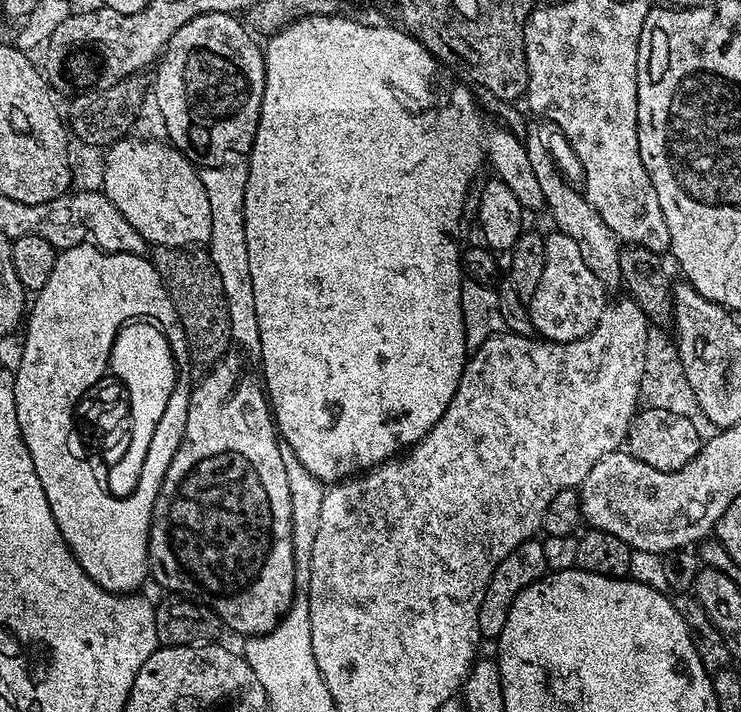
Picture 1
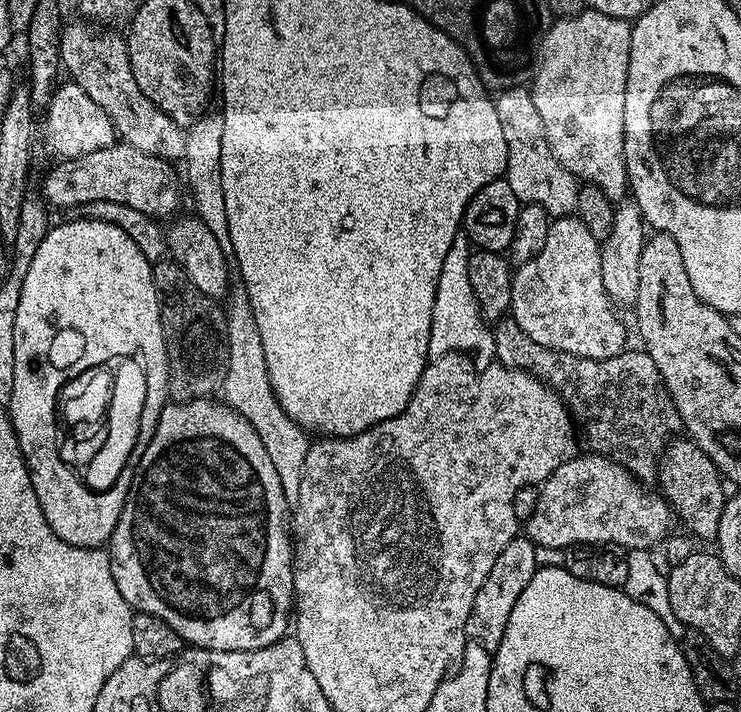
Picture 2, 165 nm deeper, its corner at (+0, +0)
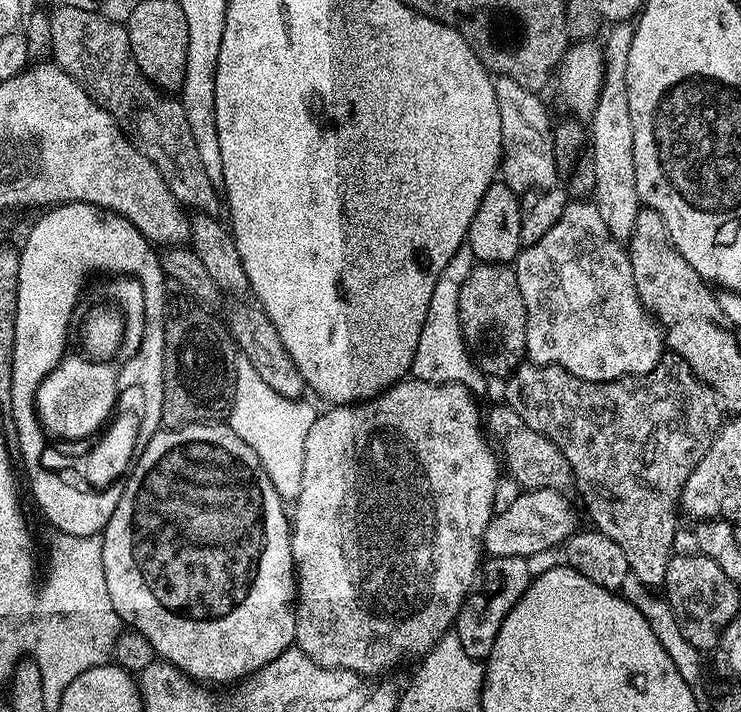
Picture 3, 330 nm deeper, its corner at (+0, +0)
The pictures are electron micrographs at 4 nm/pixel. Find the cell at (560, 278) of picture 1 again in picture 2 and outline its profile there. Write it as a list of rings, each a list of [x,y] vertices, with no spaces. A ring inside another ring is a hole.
[[[576,214],[555,217],[550,226],[550,235],[552,256],[530,258],[530,262],[519,265],[512,273],[511,319],[516,320],[534,342],[550,350],[579,356],[582,360],[605,360],[620,355],[625,351],[628,332],[616,313],[619,311],[609,298],[606,286],[602,286],[602,244],[590,234]]]

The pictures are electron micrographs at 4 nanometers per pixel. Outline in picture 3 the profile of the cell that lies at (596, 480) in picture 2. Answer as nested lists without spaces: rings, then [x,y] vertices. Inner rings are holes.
[[[554,488],[521,491],[517,500],[506,509],[497,511],[486,526],[483,551],[489,557],[527,557],[542,550],[559,549],[574,531],[568,500],[564,496],[567,495],[563,491]]]

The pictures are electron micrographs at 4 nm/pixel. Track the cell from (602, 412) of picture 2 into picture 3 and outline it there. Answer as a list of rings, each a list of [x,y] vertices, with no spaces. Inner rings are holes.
[[[665,354],[660,357],[660,361],[657,362],[656,369],[653,372],[647,372],[644,376],[625,376],[622,380],[607,380],[606,382],[583,380],[566,370],[556,368],[553,364],[525,362],[515,368],[504,380],[503,403],[512,408],[514,414],[518,414],[518,418],[522,418],[522,422],[526,426],[530,426],[530,430],[550,438],[550,442],[554,442],[554,446],[558,446],[558,450],[562,450],[562,454],[572,471],[575,487],[577,489],[580,487],[580,496],[584,499],[585,506],[588,507],[588,516],[596,523],[593,524],[595,531],[606,534],[606,538],[614,538],[614,542],[618,542],[618,546],[622,546],[622,554],[627,552],[636,552],[638,554],[638,542],[628,542],[626,524],[622,524],[622,522],[626,522],[626,512],[630,512],[630,514],[638,512],[638,498],[642,498],[642,482],[644,480],[646,482],[672,482],[672,478],[678,476],[672,466],[698,466],[698,462],[704,457],[706,450],[710,450],[718,431],[716,400],[718,404],[718,394],[708,384],[697,378],[696,373],[688,365],[688,361],[675,354]],[[610,514],[612,514],[612,520],[620,522],[618,526],[610,524]]]

